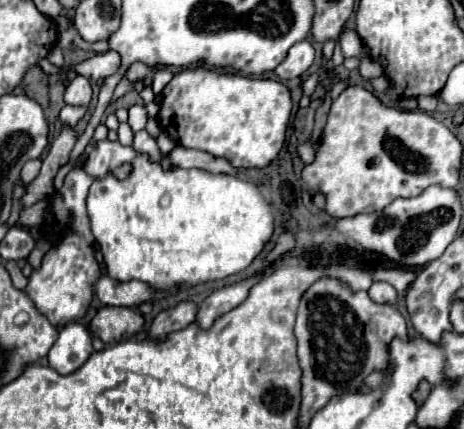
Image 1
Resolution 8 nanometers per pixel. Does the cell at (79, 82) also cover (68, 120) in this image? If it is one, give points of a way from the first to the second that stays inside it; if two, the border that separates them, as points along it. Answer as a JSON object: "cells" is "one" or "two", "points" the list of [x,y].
{"cells":"two","points":[[66,105],[76,107],[87,107]]}

